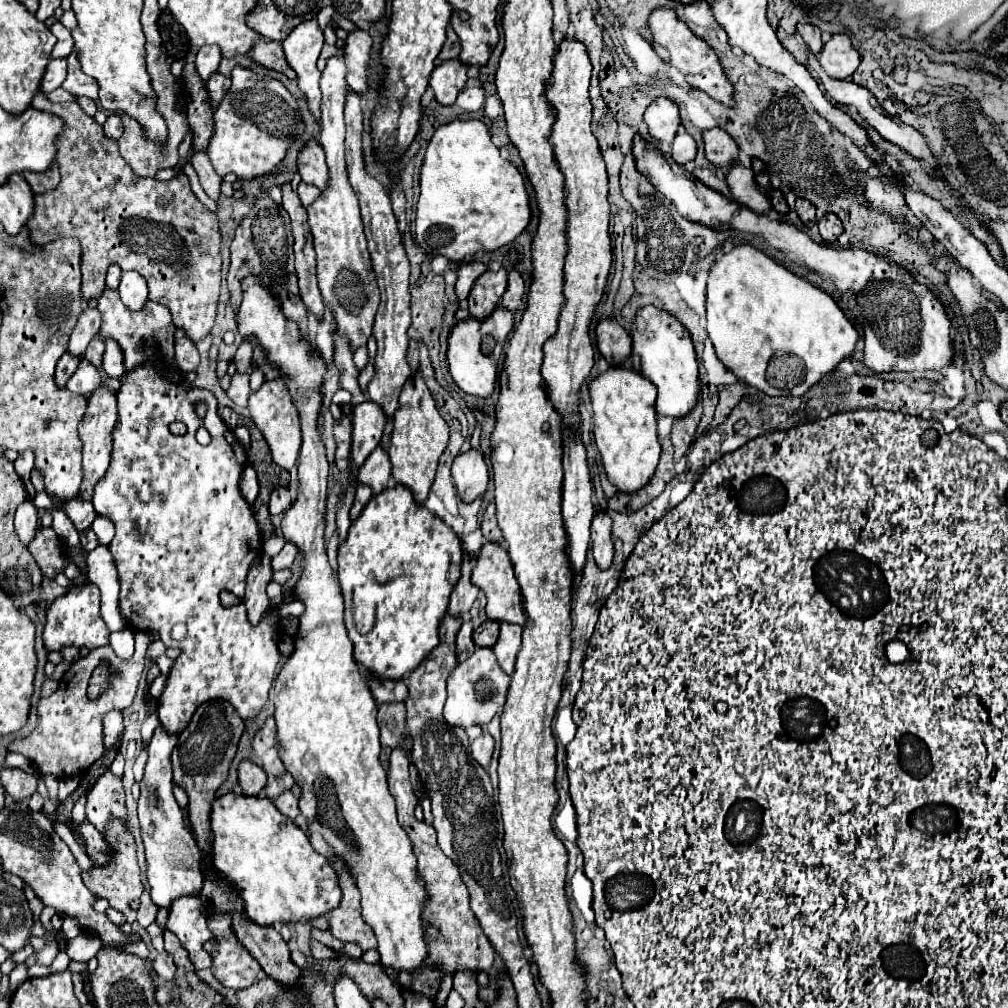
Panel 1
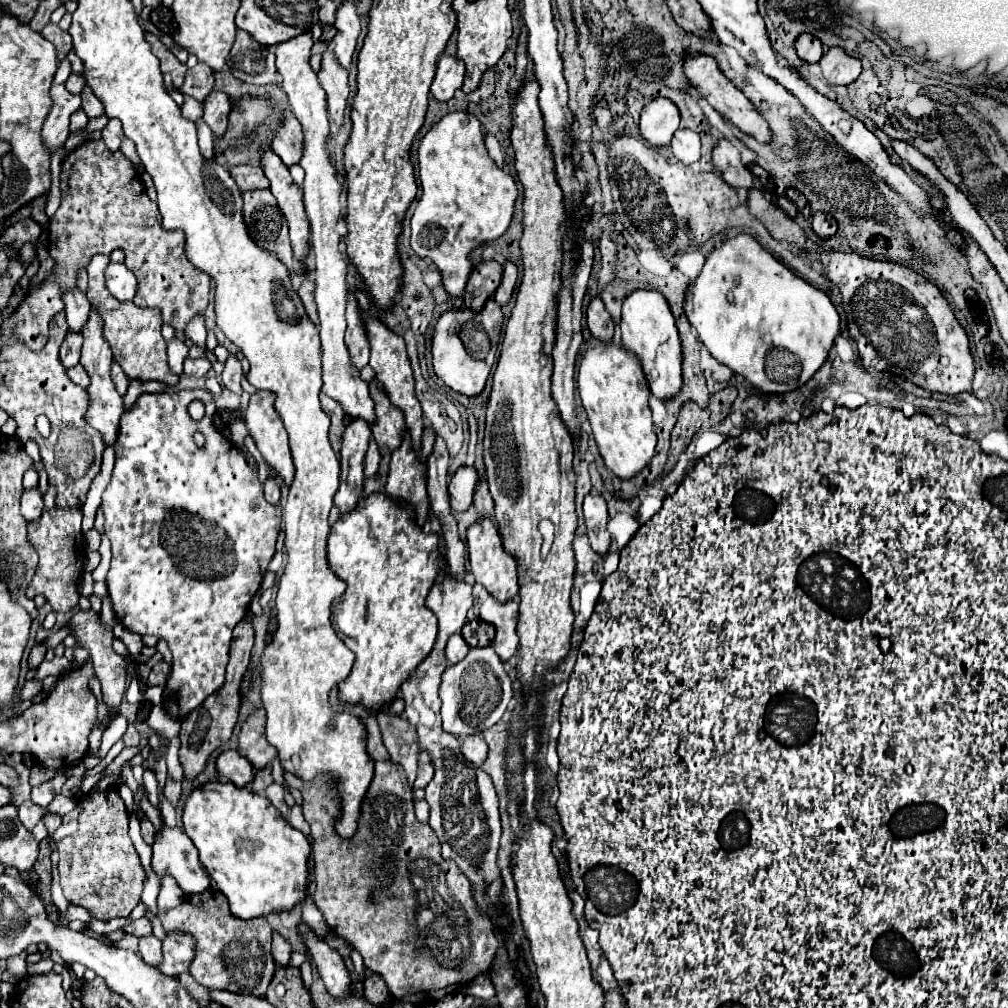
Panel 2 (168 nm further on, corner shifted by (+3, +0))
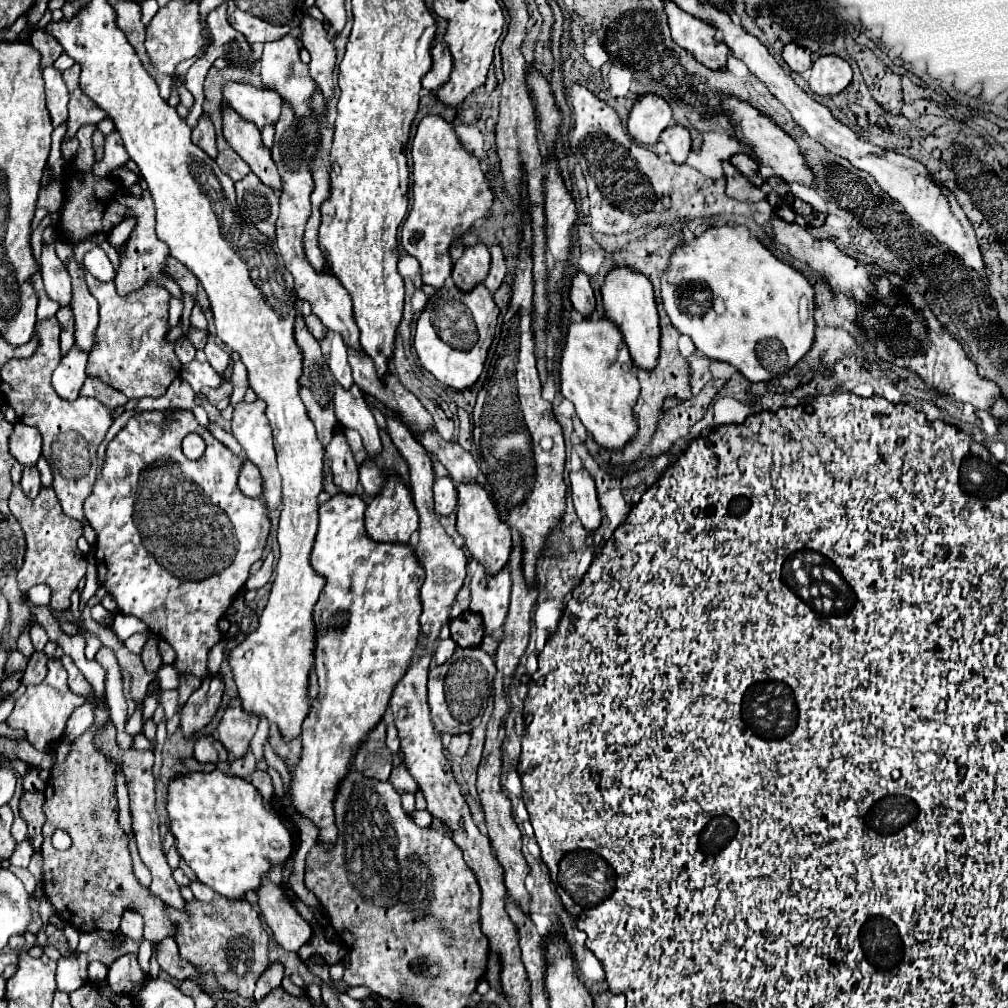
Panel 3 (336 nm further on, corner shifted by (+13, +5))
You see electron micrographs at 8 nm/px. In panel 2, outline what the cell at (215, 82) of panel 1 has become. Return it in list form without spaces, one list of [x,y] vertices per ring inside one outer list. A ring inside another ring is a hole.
[[[210,92],[204,100],[204,122],[210,126],[214,136],[224,136],[228,126],[230,100],[224,92]]]

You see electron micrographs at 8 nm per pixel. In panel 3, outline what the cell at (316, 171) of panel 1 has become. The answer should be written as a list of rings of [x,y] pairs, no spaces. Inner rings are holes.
[[[226,83],[224,97],[228,105],[246,121],[254,123],[258,129],[266,125],[276,125],[282,111],[282,97],[270,89],[258,89],[254,85]]]

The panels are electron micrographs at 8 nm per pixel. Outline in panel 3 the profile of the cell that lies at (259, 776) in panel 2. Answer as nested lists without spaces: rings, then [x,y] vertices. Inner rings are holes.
[[[246,753],[242,759],[236,759],[230,763],[230,775],[248,779],[256,771],[256,757],[252,753]]]

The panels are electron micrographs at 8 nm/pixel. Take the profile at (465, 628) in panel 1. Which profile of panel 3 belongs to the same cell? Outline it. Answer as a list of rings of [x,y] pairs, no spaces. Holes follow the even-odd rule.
[[[442,639],[442,641],[438,641],[438,645],[436,645],[436,651],[434,651],[436,663],[438,663],[438,665],[446,663],[446,659],[450,659],[450,657],[452,657],[454,649],[456,649],[456,643],[454,643],[452,639]]]

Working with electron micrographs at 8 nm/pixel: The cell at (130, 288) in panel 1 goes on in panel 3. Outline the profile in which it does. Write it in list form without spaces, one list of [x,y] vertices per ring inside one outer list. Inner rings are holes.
[[[94,247],[92,251],[88,251],[84,255],[84,267],[86,271],[90,271],[98,281],[114,281],[114,265],[112,261],[108,259],[108,255],[100,249],[100,247]]]

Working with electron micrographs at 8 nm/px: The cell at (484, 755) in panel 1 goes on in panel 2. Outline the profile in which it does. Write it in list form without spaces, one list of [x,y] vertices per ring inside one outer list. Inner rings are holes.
[[[478,734],[468,736],[468,738],[462,742],[460,750],[462,750],[464,758],[466,758],[468,762],[476,764],[476,766],[480,766],[480,764],[484,762],[486,754],[488,754],[488,746],[486,746],[484,738],[482,738],[482,736],[478,736]]]

